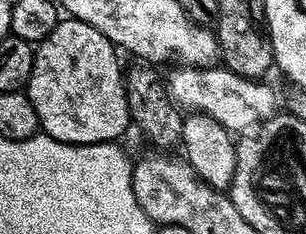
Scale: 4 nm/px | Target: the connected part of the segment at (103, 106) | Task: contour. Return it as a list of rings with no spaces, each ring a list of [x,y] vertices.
[[[70,16],[59,21],[57,28],[53,28],[53,32],[49,32],[49,36],[35,46],[33,72],[25,87],[26,96],[39,117],[39,130],[53,140],[78,146],[122,139],[132,120],[127,103],[125,70],[119,67],[118,56],[116,46],[104,34],[97,32],[97,28]]]

